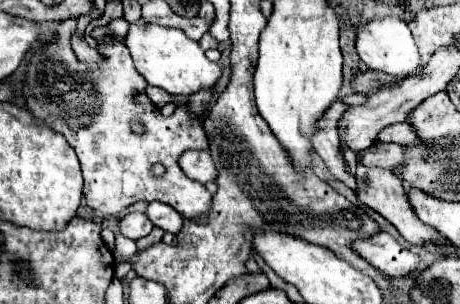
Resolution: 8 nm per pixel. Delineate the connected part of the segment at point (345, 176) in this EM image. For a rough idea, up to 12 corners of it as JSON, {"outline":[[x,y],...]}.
{"outline":[[336,100],[326,126],[312,136],[328,170],[352,190],[356,176],[346,168],[338,144],[338,118],[350,104]]}

